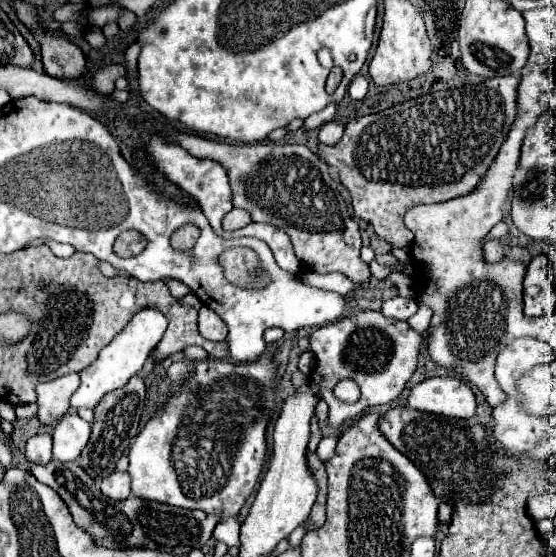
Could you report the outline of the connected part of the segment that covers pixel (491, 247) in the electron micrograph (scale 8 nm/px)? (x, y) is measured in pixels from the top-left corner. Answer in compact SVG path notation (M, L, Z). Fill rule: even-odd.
M487 240L482 245L483 256L487 262L493 263L500 261L506 253L506 247L498 240Z

